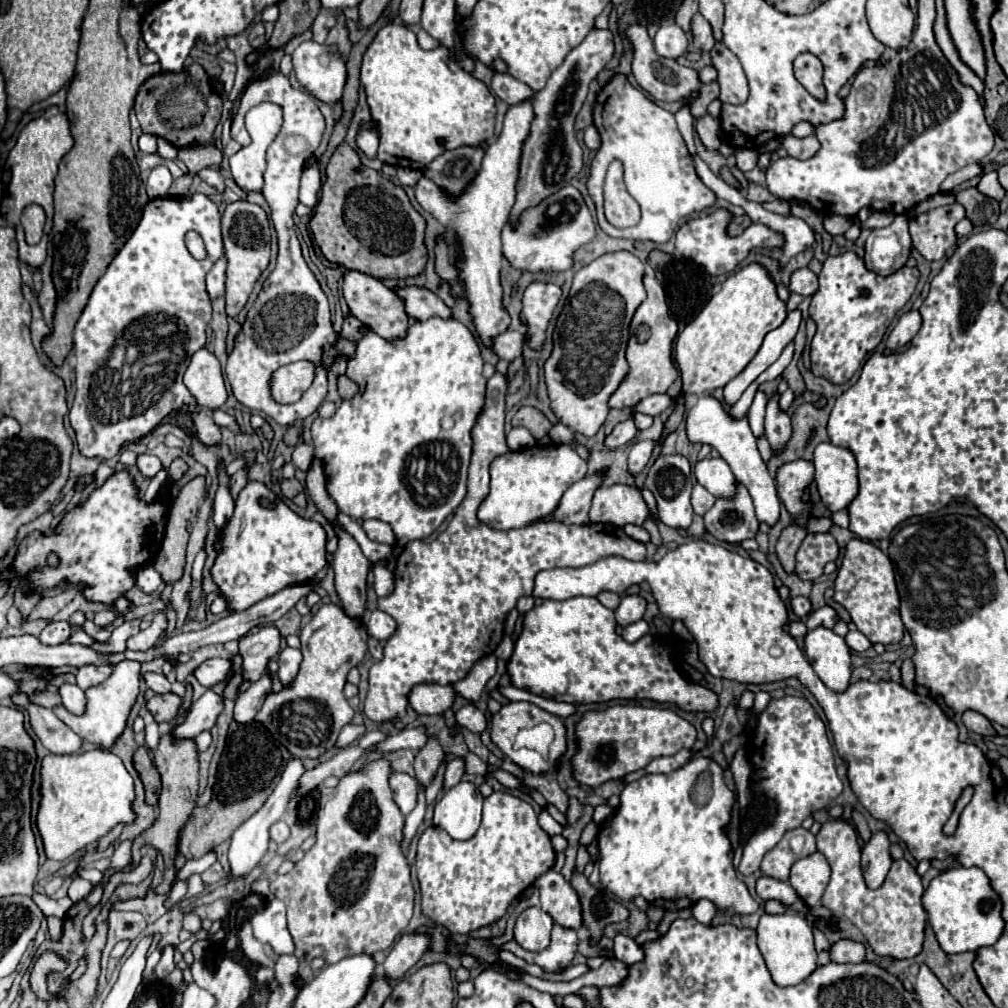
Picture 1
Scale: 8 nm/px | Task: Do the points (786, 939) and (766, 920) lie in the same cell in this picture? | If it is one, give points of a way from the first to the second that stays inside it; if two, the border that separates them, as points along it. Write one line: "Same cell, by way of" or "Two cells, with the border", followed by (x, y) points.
Same cell, by way of (778, 940)

